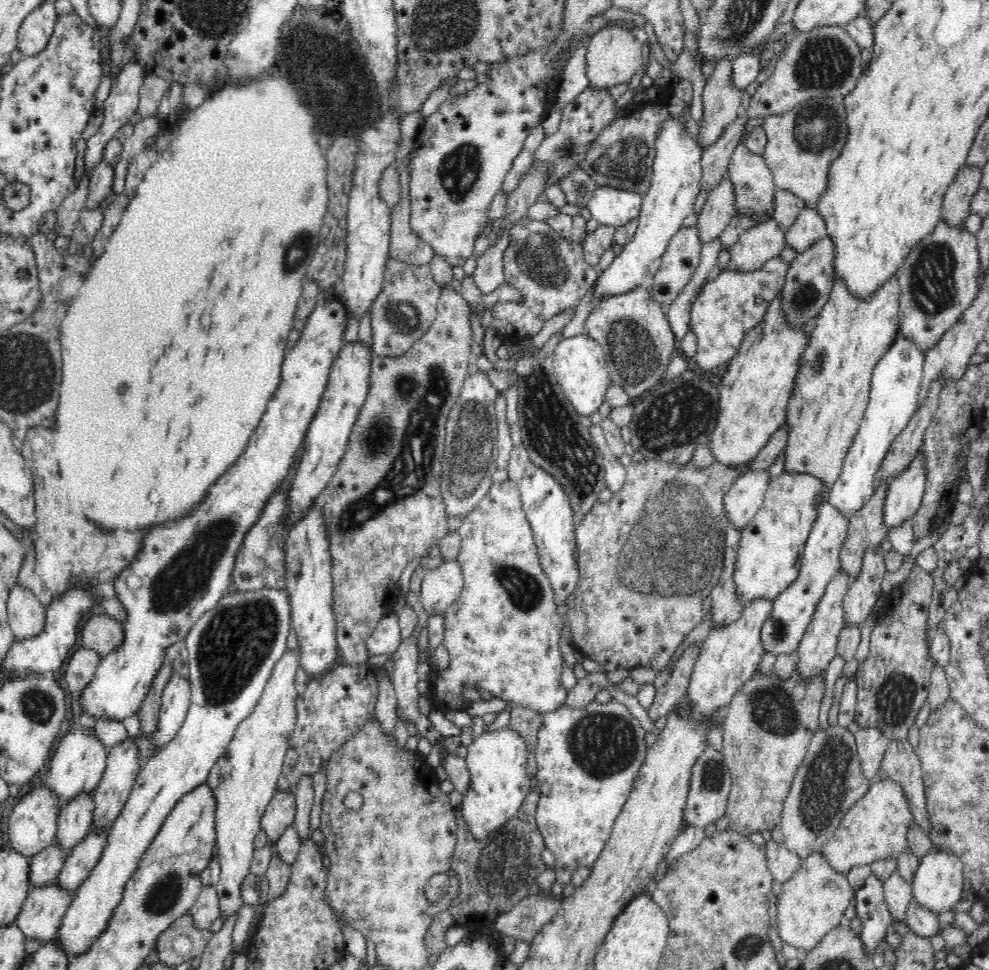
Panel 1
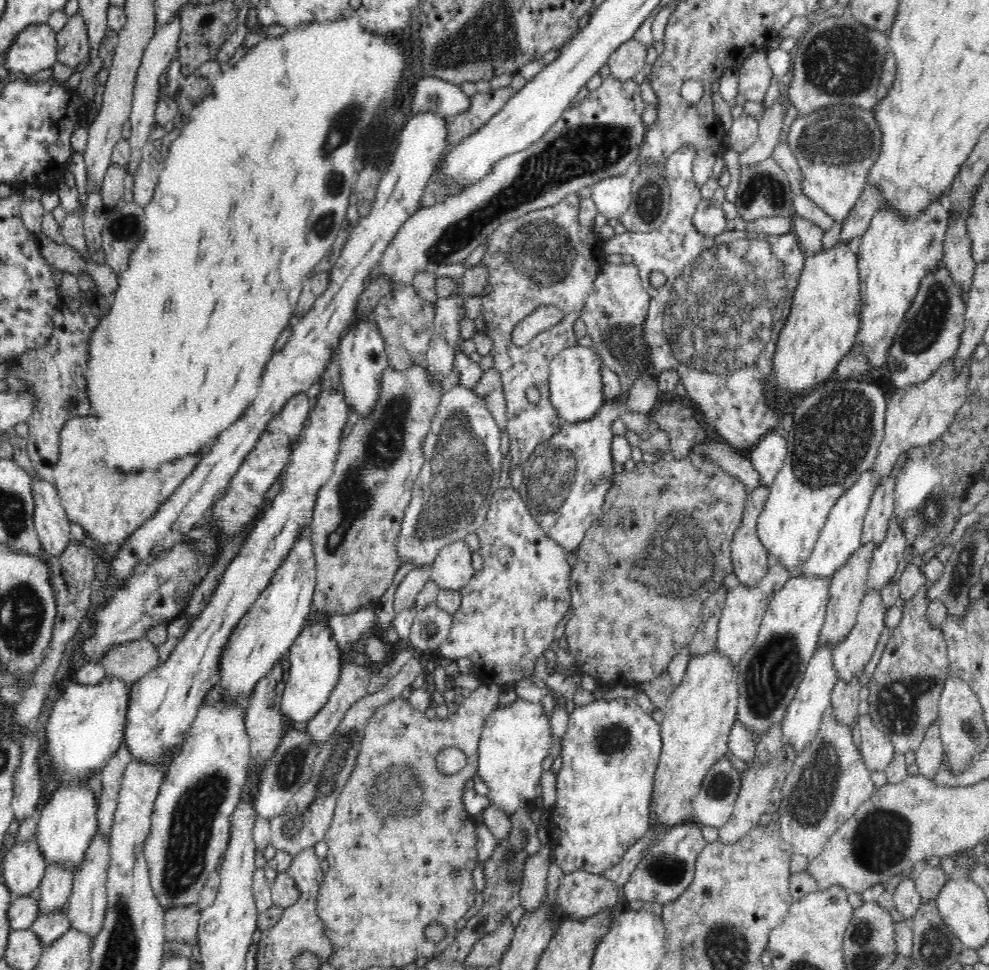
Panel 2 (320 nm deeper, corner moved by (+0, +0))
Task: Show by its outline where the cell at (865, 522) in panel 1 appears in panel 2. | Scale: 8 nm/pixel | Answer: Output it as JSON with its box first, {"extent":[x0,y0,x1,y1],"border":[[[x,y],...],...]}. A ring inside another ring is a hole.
{"extent":[817,542,876,648],"border":[[[873,542],[861,544],[860,548],[850,556],[848,562],[844,562],[844,566],[840,566],[840,570],[831,578],[827,613],[817,644],[831,644],[833,648],[840,640],[844,640],[850,630],[854,628],[860,603],[867,592],[868,574],[875,548],[876,544]]]}

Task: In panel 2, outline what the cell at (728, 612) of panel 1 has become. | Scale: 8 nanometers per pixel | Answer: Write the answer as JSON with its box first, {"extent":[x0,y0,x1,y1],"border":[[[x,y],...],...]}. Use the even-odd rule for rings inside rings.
{"extent":[731,485,770,586],"border":[[[759,485],[749,492],[742,522],[733,536],[731,544],[733,572],[740,583],[746,586],[754,586],[768,572],[770,563],[768,549],[764,549],[760,543],[756,526],[769,494],[770,487],[764,485]]]}

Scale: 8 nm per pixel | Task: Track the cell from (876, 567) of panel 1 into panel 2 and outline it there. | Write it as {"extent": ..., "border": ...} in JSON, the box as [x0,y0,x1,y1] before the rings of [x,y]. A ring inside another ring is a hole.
{"extent":[831,590,886,682],"border":[[[867,590],[860,603],[854,628],[850,630],[844,640],[840,640],[831,650],[834,670],[838,679],[841,678],[845,680],[845,682],[852,680],[854,676],[859,676],[862,670],[864,670],[864,666],[870,662],[872,654],[874,654],[874,650],[876,650],[878,638],[880,638],[880,634],[882,634],[882,631],[886,627],[886,623],[884,622],[885,614],[886,608],[882,603],[880,592],[877,590]]]}

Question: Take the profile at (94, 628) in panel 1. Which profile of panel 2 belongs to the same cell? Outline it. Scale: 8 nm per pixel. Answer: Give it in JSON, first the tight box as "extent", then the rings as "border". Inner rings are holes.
{"extent":[100,638,158,684],"border":[[[150,638],[116,644],[108,648],[100,662],[106,674],[133,684],[158,666],[156,647]]]}

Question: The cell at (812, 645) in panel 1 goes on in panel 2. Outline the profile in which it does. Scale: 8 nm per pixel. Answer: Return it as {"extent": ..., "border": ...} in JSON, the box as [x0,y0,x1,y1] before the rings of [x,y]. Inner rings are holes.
{"extent":[781,644,838,755],"border":[[[817,644],[817,648],[806,666],[804,676],[800,680],[798,690],[783,718],[781,742],[791,744],[796,755],[798,752],[802,752],[806,746],[810,746],[810,742],[816,738],[820,720],[822,720],[824,712],[830,709],[831,692],[838,680],[831,650],[831,644]]]}

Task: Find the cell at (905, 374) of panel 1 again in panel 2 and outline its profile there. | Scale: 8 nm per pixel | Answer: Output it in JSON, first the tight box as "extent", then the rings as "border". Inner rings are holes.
{"extent":[800,468,877,578],"border":[[[870,468],[870,470],[860,474],[858,482],[836,500],[836,504],[832,506],[832,510],[826,518],[813,551],[800,567],[800,575],[832,578],[840,570],[840,566],[844,566],[844,562],[848,562],[850,556],[861,546],[865,514],[877,486],[877,478],[875,478],[873,468]]]}

